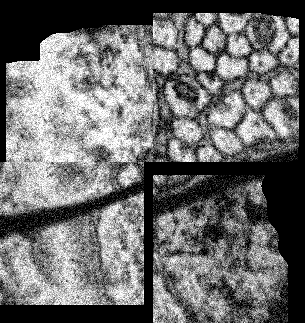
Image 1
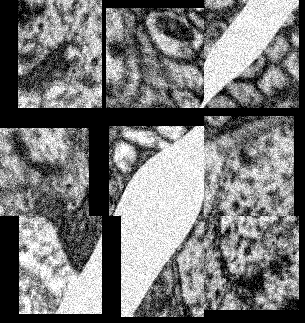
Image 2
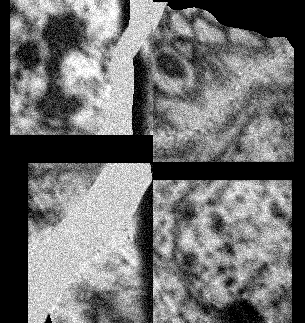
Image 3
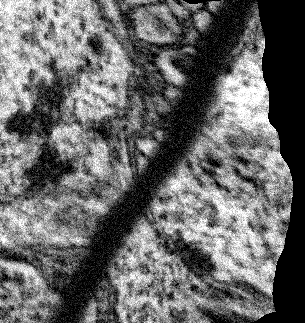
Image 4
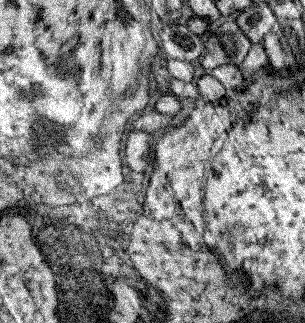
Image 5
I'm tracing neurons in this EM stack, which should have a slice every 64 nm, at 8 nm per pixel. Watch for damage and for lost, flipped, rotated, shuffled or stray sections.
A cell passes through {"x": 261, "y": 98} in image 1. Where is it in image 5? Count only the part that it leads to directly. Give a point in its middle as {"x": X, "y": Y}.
{"x": 257, "y": 19}

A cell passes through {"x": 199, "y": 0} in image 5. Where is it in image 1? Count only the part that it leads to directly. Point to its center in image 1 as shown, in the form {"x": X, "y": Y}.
{"x": 203, "y": 62}

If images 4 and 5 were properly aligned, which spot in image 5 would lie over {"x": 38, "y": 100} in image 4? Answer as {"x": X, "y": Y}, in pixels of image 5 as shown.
{"x": 44, "y": 74}

